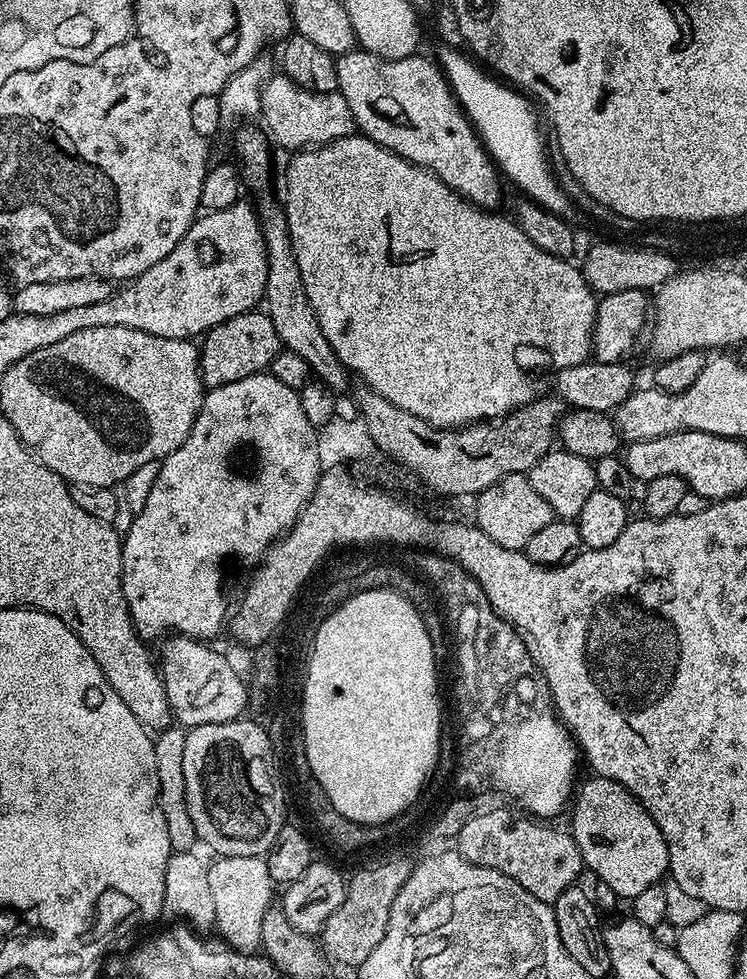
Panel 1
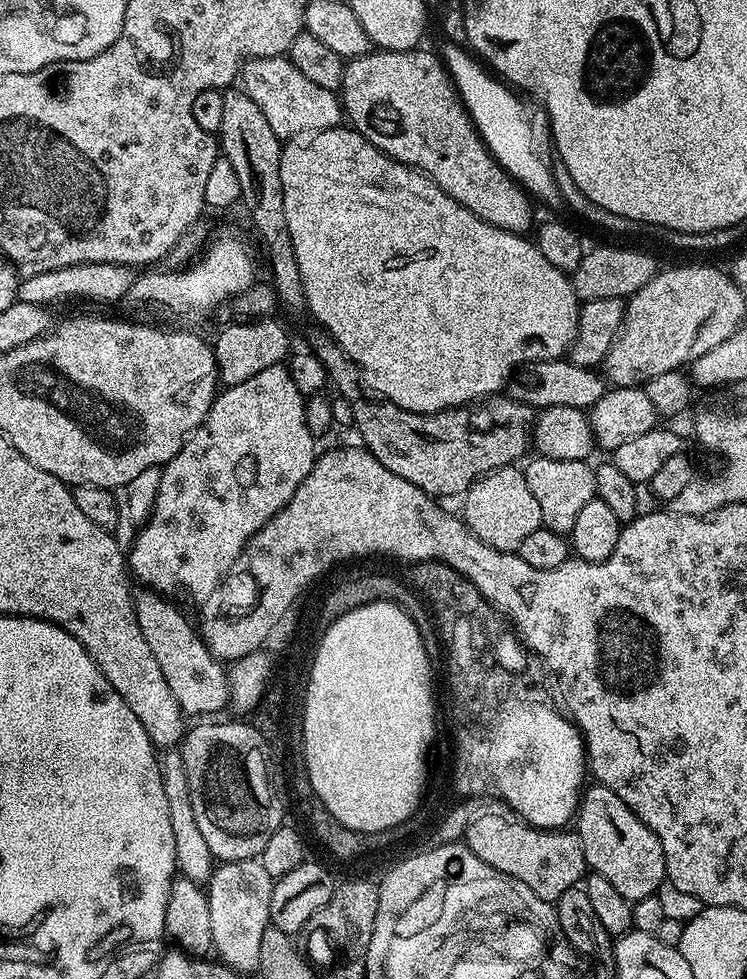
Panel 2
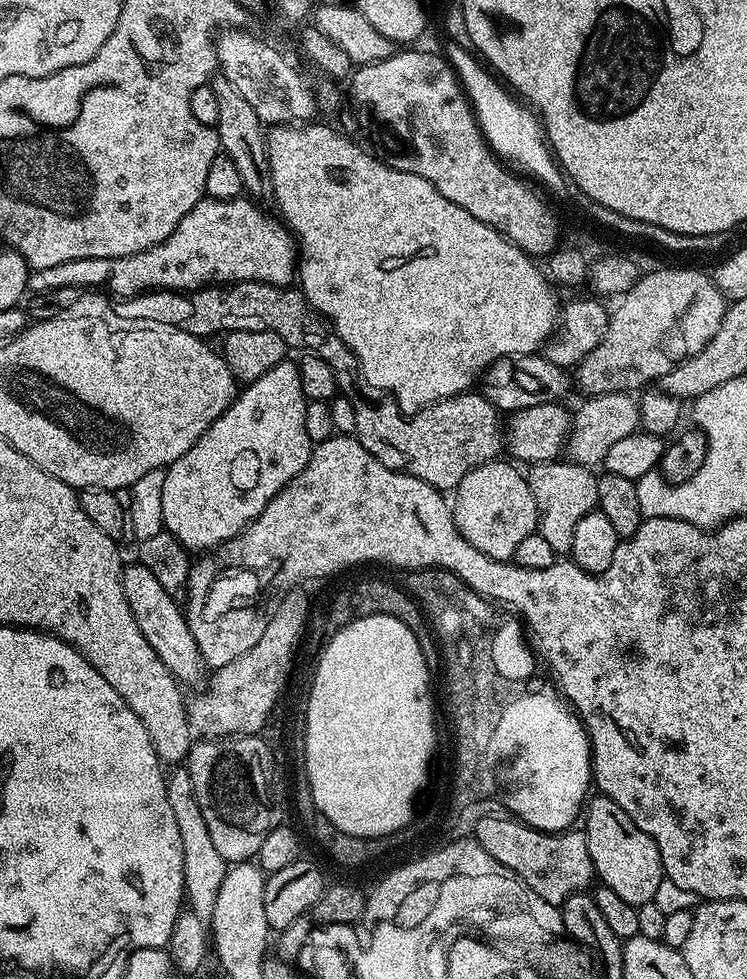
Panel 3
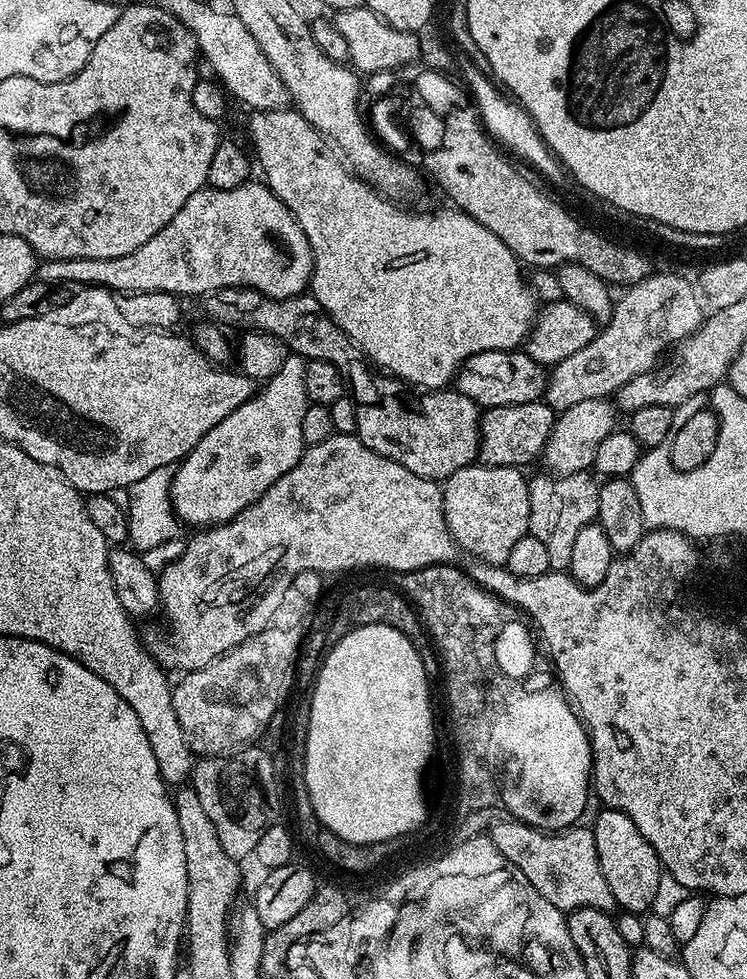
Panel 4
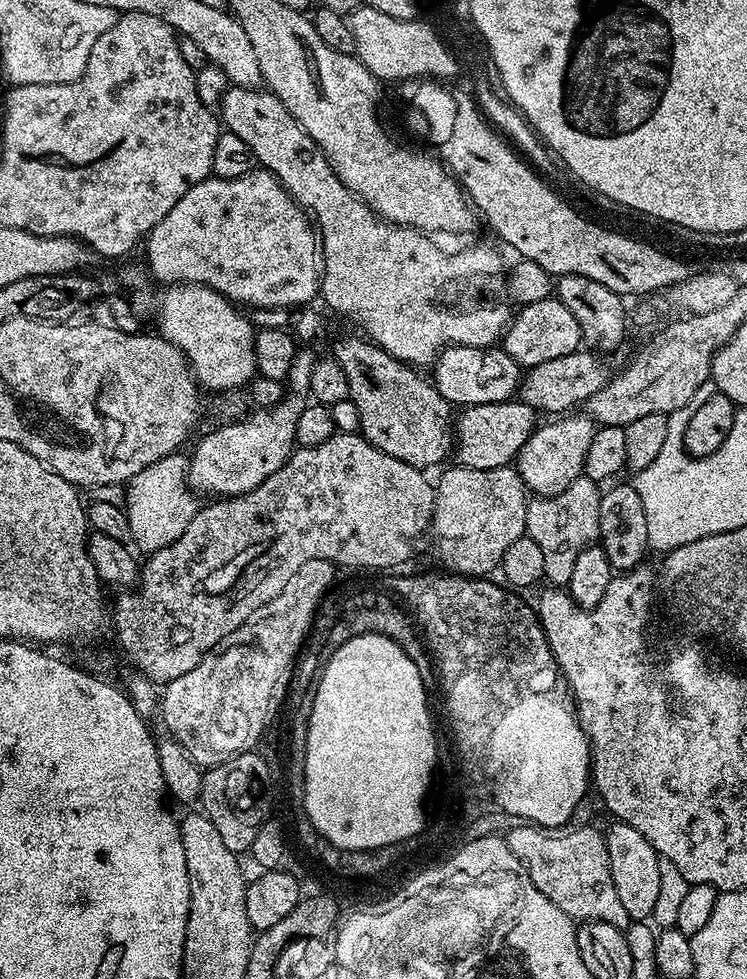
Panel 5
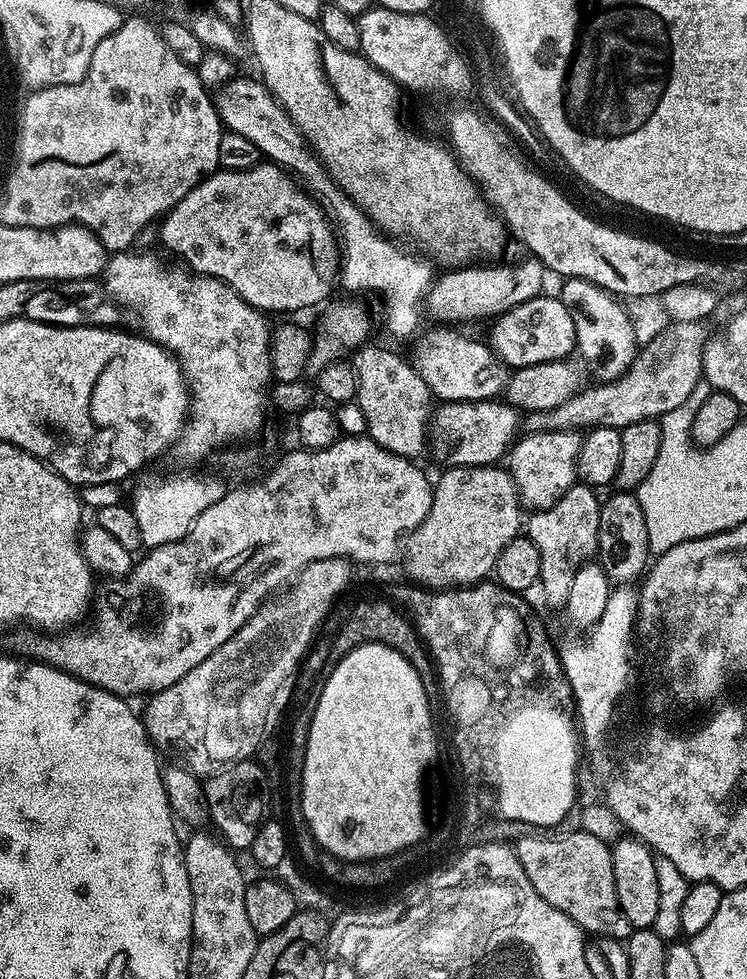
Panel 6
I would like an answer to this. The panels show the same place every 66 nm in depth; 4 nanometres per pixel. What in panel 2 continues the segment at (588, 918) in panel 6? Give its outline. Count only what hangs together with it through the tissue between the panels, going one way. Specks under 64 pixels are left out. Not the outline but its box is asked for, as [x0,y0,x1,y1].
[462,812,586,902]

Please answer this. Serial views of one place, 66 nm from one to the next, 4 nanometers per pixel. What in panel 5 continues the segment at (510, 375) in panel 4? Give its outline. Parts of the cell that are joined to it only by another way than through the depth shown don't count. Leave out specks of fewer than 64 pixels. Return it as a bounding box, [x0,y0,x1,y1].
[432,344,522,406]

